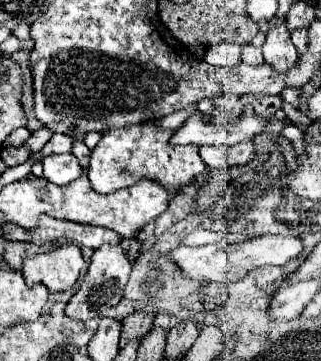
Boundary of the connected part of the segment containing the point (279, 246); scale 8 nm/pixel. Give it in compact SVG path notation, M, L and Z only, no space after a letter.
M263 235L263 237L253 237L237 245L227 245L225 241L205 245L205 247L177 247L167 253L167 257L173 259L177 269L187 277L187 279L209 279L215 283L233 283L241 277L245 277L251 269L261 267L261 265L283 265L291 259L297 259L299 253L303 251L303 245L297 237L279 237L279 235Z

